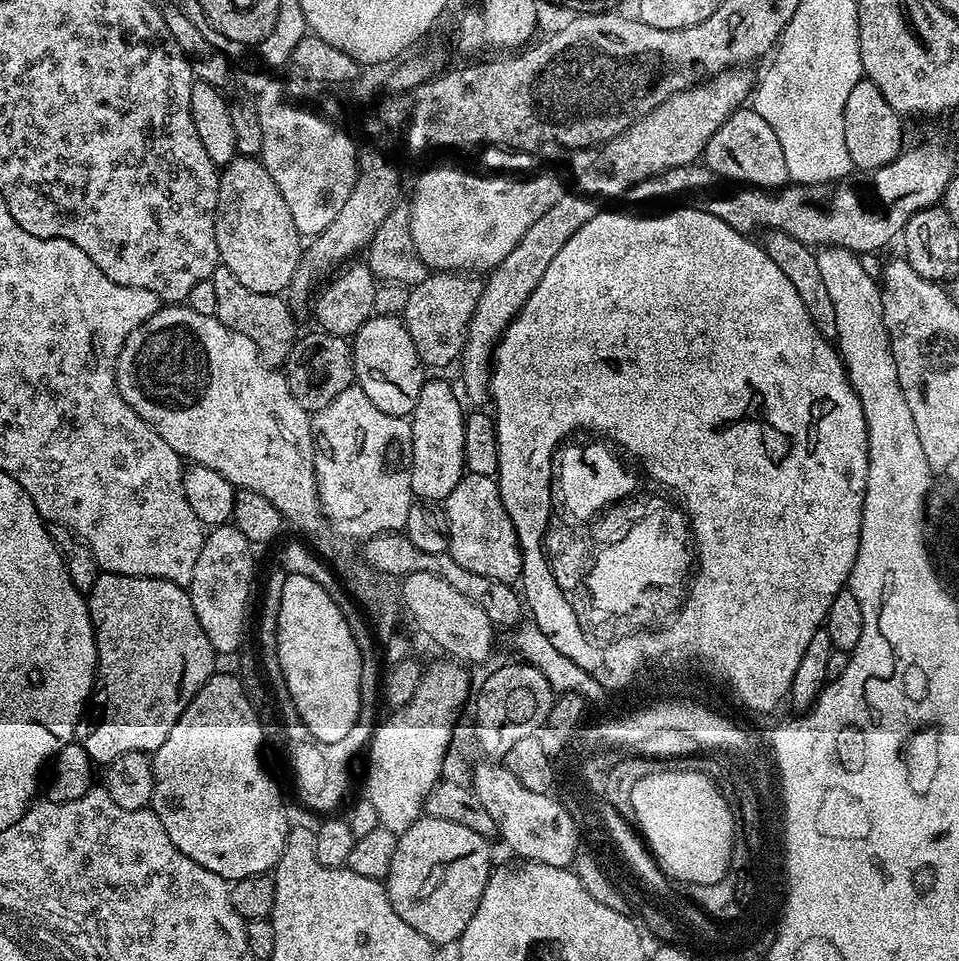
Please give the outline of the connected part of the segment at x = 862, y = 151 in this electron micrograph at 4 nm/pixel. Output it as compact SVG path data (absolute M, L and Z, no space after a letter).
M861 78L858 86L850 90L850 98L846 98L846 110L844 111L846 122L846 150L850 150L850 158L853 165L860 170L869 170L882 167L890 163L905 147L904 128L899 112L882 98L882 90L874 86L874 82L867 78Z

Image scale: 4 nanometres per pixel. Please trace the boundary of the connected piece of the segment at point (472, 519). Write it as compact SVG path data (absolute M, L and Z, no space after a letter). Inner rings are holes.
M493 477L480 479L480 498L476 498L472 510L466 512L466 520L462 520L464 528L460 528L460 520L451 522L454 522L454 528L448 528L447 552L458 565L496 582L515 585L519 581L522 574L520 543L510 522L510 514L506 514L506 506L502 506L500 486ZM456 528L460 528L460 532Z

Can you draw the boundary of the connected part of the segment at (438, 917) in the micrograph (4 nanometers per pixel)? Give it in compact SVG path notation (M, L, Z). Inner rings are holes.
M427 815L415 820L399 835L394 862L390 862L390 870L386 877L388 897L394 910L398 910L398 918L402 918L408 926L413 926L414 930L433 945L455 943L469 925L491 876L490 845L482 835L461 824Z

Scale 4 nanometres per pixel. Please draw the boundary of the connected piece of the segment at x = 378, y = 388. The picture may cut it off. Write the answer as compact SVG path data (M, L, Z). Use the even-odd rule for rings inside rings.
M369 316L368 320L351 337L352 374L355 383L386 414L411 417L418 406L418 394L426 379L426 368L421 363L414 339L400 316Z

